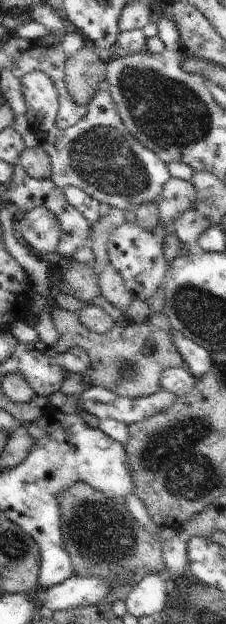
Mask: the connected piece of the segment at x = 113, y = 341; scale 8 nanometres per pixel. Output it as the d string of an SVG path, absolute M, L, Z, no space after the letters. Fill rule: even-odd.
M59 305L52 310L52 320L59 332L59 339L53 347L58 352L67 351L70 346L82 347L90 355L90 366L83 373L90 383L91 388L105 388L114 392L115 395L127 399L143 399L161 389L160 377L167 368L184 365L184 359L179 350L172 342L170 323L163 312L154 313L148 322L136 323L130 321L127 325L121 326L116 323L107 333L96 334L88 330L81 322L77 312L61 308Z

